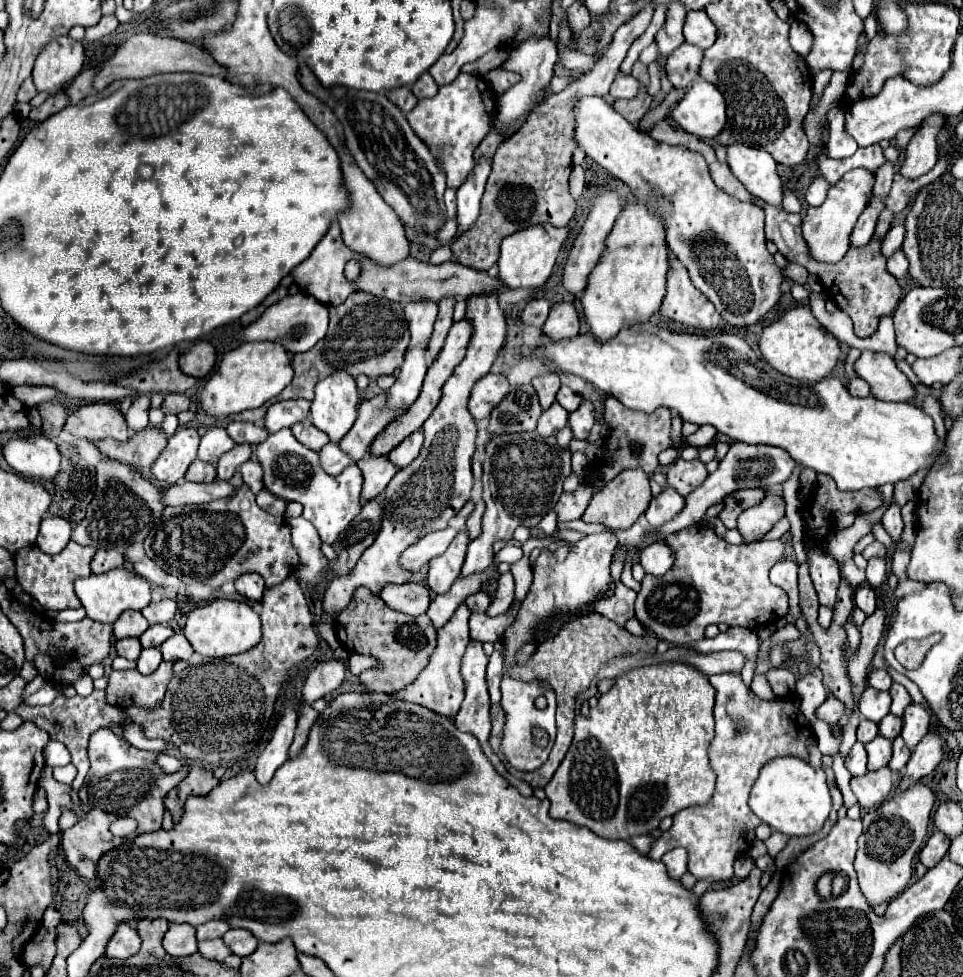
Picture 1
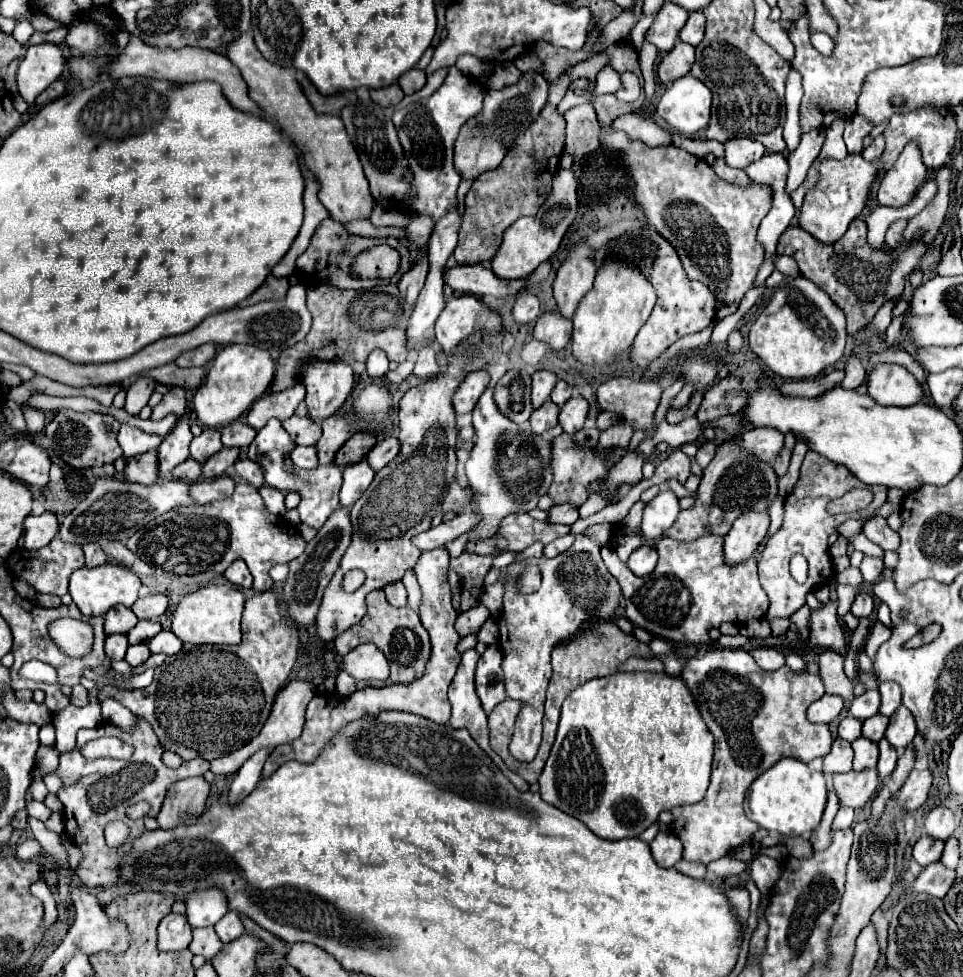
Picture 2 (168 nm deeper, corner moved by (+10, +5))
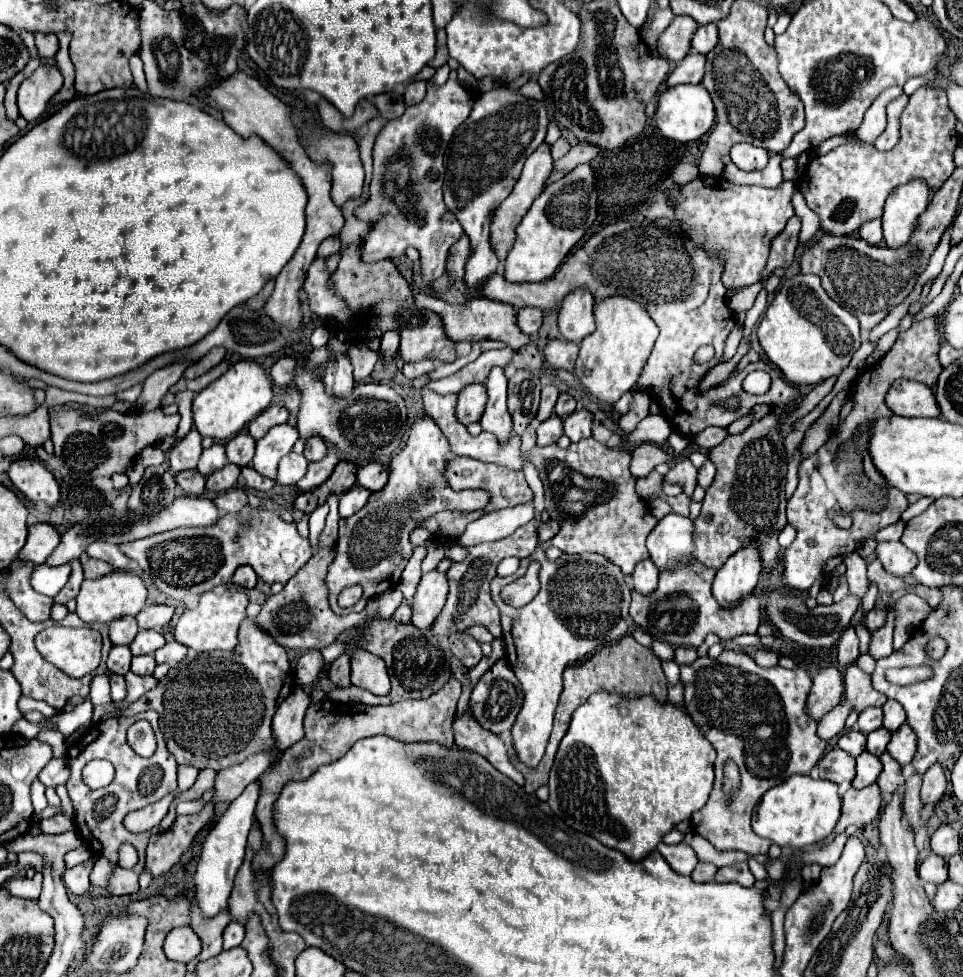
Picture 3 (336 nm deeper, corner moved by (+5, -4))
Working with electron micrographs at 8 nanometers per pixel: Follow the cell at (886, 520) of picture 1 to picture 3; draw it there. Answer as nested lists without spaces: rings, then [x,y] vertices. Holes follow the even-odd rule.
[[[879,542],[875,552],[883,568],[893,576],[903,578],[917,566],[917,556],[907,550],[901,542]]]

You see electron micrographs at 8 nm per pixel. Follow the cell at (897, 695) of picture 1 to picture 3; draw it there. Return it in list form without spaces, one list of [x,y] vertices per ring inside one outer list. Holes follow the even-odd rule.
[[[887,700],[885,706],[883,706],[883,726],[889,730],[889,732],[895,732],[899,726],[905,724],[905,710],[901,708],[901,704],[897,704],[895,700]]]

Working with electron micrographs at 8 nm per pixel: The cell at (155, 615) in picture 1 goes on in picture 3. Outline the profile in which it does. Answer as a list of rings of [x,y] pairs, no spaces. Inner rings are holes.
[[[167,604],[149,606],[137,614],[137,622],[139,622],[141,630],[145,630],[145,628],[161,630],[163,626],[169,624],[171,616],[173,616],[173,606],[167,606]]]

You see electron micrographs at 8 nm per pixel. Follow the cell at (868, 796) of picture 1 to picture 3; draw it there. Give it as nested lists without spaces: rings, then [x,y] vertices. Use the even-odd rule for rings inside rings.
[[[871,784],[863,790],[849,788],[843,796],[843,808],[841,808],[841,818],[835,826],[833,834],[845,832],[849,824],[863,826],[869,824],[873,818],[877,818],[881,810],[881,792],[877,784]]]

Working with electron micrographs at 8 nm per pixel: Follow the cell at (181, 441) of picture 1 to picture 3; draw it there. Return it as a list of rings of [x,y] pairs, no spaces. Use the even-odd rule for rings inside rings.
[[[191,430],[183,440],[179,440],[169,452],[169,466],[173,472],[197,468],[197,460],[201,456],[201,436],[197,430]]]

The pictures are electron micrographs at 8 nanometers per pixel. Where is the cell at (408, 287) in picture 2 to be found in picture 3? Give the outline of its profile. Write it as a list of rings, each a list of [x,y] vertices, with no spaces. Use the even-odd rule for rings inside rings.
[[[451,72],[443,86],[427,82],[427,96],[421,104],[407,106],[405,114],[397,120],[389,120],[373,146],[373,180],[369,186],[369,198],[363,202],[355,216],[369,222],[369,232],[361,244],[361,258],[394,260],[405,254],[407,246],[415,246],[421,252],[423,280],[431,284],[445,272],[445,258],[453,242],[463,236],[459,220],[445,208],[443,202],[443,154],[459,124],[469,116],[475,96],[461,88]]]

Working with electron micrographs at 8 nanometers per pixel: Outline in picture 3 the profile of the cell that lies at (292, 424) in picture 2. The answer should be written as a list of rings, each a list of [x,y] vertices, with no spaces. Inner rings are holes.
[[[313,436],[313,440],[307,440],[305,450],[303,450],[303,456],[305,456],[309,462],[317,462],[317,460],[325,458],[325,456],[327,456],[327,446],[325,446],[325,442],[323,442],[319,436]]]

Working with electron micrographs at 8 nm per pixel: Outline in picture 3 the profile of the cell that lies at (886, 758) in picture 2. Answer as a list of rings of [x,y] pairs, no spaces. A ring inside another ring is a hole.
[[[885,752],[881,756],[881,764],[883,764],[883,772],[877,778],[877,784],[881,788],[881,792],[895,792],[899,786],[905,784],[903,776],[901,776],[901,766]]]

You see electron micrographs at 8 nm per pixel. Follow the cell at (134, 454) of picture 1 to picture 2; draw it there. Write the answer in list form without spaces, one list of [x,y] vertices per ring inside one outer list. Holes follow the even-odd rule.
[[[148,451],[126,461],[124,477],[130,483],[144,483],[152,485],[160,481],[160,473],[156,471],[156,451]]]

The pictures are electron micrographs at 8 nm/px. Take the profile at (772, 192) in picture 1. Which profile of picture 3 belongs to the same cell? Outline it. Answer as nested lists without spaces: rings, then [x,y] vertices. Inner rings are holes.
[[[743,142],[731,148],[731,160],[741,170],[763,170],[769,160],[769,152],[765,152],[765,148],[757,148],[753,144]]]

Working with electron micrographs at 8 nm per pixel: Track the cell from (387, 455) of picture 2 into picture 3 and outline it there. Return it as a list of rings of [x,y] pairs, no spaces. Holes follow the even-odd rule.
[[[367,464],[357,470],[357,484],[371,492],[381,490],[385,486],[385,480],[387,480],[387,468],[381,464]]]

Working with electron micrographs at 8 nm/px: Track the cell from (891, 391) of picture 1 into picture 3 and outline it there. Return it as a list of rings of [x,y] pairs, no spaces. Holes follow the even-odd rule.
[[[897,380],[887,392],[887,404],[897,416],[939,418],[941,410],[929,386],[913,380]]]

